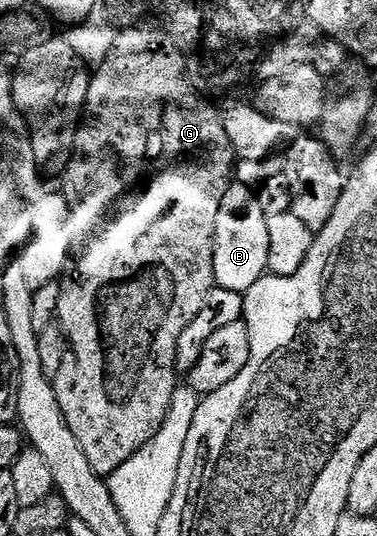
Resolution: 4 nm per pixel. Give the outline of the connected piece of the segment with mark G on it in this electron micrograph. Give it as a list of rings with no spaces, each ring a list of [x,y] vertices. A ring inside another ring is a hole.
[[[149,25],[118,30],[115,45],[111,53],[107,53],[107,61],[103,61],[100,67],[92,72],[89,81],[83,118],[73,142],[73,155],[63,172],[63,194],[71,213],[71,267],[77,272],[73,276],[70,274],[61,283],[56,322],[65,334],[67,346],[63,365],[59,365],[59,373],[52,381],[55,397],[59,397],[59,409],[63,411],[63,417],[71,433],[75,433],[79,449],[83,449],[87,461],[91,461],[91,469],[95,469],[95,473],[102,477],[108,477],[115,469],[122,467],[136,451],[143,449],[143,445],[147,445],[151,437],[155,437],[157,430],[167,422],[169,406],[179,390],[179,337],[183,337],[183,329],[187,329],[187,325],[191,325],[191,321],[199,317],[207,297],[215,290],[215,221],[219,217],[219,205],[223,205],[223,197],[227,197],[227,189],[235,182],[235,156],[231,149],[231,141],[227,141],[227,129],[223,129],[221,111],[213,107],[216,106],[198,95],[189,82],[187,60],[181,48],[173,42],[171,36]]]

